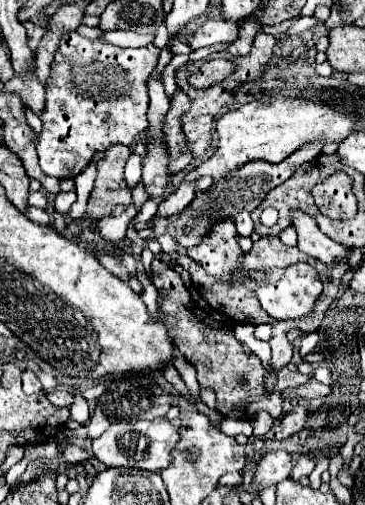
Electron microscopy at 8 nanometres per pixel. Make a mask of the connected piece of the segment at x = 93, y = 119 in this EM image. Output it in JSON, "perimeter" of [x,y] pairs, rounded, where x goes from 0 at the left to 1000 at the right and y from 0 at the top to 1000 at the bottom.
{"perimeter":[[[189,61],[167,73],[162,101],[151,105],[151,121],[140,125],[140,149],[129,160],[129,204],[123,224],[112,232],[118,259],[101,283],[101,307],[112,335],[156,354],[200,354],[216,347],[260,303],[288,299],[315,283],[359,287],[375,267],[403,255],[403,152],[436,117],[436,97],[425,89],[381,93],[381,97],[332,97],[299,89],[288,77],[233,77],[211,69],[211,61]]]}

